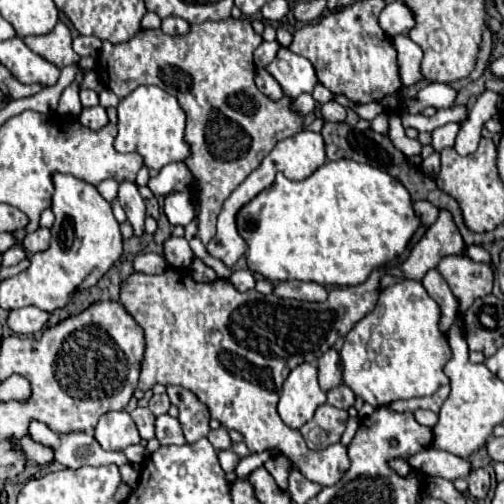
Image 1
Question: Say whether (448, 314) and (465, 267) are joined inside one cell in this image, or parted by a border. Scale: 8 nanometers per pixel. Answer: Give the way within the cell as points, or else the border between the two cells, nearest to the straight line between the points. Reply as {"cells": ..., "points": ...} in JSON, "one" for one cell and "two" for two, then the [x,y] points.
{"cells":"two","points":[[436,268],[443,275],[455,298],[457,298],[458,311]]}

